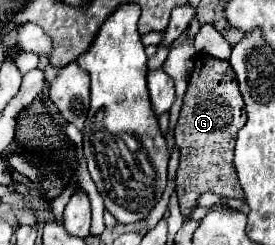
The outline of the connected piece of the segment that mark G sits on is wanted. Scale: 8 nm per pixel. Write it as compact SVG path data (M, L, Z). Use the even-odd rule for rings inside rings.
M199 54L183 108L175 126L175 140L181 150L181 164L177 170L177 196L183 216L197 208L203 192L215 192L219 198L243 198L233 166L233 148L237 132L245 126L245 104L231 64L213 56Z

